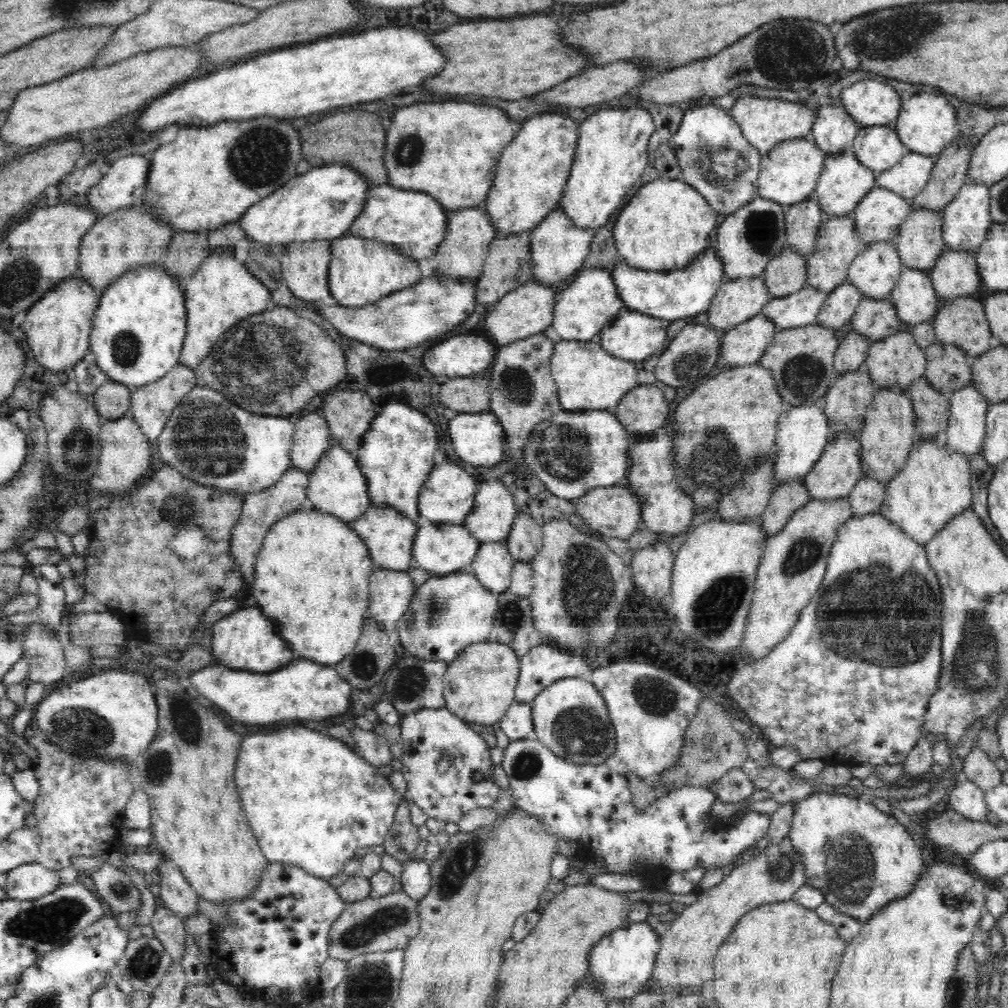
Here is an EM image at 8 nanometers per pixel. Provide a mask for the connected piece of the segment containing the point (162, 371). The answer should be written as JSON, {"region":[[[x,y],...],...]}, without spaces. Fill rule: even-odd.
{"region":[[[162,264],[153,266],[138,266],[136,270],[130,270],[126,272],[124,276],[120,276],[118,280],[114,280],[114,284],[110,284],[110,287],[105,291],[100,292],[100,302],[98,308],[95,310],[92,320],[92,331],[90,333],[90,348],[89,350],[96,355],[96,364],[102,371],[108,375],[108,379],[114,382],[122,383],[130,388],[144,386],[161,379],[167,372],[170,372],[171,368],[174,368],[179,363],[179,356],[183,349],[183,342],[187,332],[187,313],[186,313],[186,299],[184,299],[183,287],[179,284],[178,280],[175,280],[168,272],[165,272]]]}

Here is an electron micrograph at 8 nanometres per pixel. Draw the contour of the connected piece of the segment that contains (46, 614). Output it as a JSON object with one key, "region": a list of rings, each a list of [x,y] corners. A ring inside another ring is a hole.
{"region":[[[41,564],[30,567],[36,577],[39,591],[39,605],[31,611],[6,615],[3,619],[10,625],[29,625],[38,623],[56,630],[64,612],[65,595],[63,577],[55,564]]]}

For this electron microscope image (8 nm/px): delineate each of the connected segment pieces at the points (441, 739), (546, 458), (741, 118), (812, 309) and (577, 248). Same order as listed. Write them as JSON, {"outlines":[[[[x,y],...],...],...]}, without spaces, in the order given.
{"outlines":[[[[446,707],[421,708],[402,715],[399,727],[404,745],[404,767],[401,772],[408,783],[406,793],[410,802],[422,808],[429,818],[442,820],[446,824],[457,823],[464,814],[468,814],[474,808],[492,808],[499,797],[500,787],[493,779],[494,766],[490,758],[490,747],[463,719],[452,714]]],[[[604,410],[564,411],[539,422],[525,444],[526,468],[536,475],[554,496],[576,500],[594,487],[609,487],[626,481],[628,453],[633,435],[618,421],[616,413]]],[[[758,95],[739,96],[730,113],[734,121],[740,125],[748,142],[754,145],[761,155],[770,152],[771,148],[785,140],[811,137],[810,132],[817,115],[812,109],[800,103]]],[[[804,286],[802,290],[785,297],[771,297],[762,310],[777,329],[804,328],[818,324],[818,316],[828,294]]],[[[561,208],[550,211],[530,234],[530,250],[532,252],[532,271],[535,282],[556,288],[569,276],[578,274],[582,269],[586,257],[590,254],[590,244],[595,230],[580,228],[572,223],[572,219]]]]}

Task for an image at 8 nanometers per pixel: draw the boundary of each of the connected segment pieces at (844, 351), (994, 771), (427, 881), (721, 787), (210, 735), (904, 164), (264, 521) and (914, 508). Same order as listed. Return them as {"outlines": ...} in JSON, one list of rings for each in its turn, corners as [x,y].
{"outlines":[[[[852,330],[847,333],[838,345],[833,368],[838,375],[854,372],[864,366],[871,341],[862,334]]],[[[974,748],[964,758],[961,778],[974,782],[982,792],[1002,784],[1003,773],[980,748]]],[[[416,857],[403,864],[404,871],[400,876],[400,884],[404,894],[417,901],[427,895],[432,886],[429,866],[423,859]]],[[[734,769],[726,772],[714,785],[705,788],[714,792],[717,799],[723,803],[738,804],[751,798],[755,785],[742,769]]],[[[163,677],[153,684],[153,688],[158,704],[158,734],[150,748],[146,748],[144,756],[140,755],[134,761],[142,777],[141,790],[149,799],[152,846],[161,849],[176,863],[199,897],[218,904],[247,897],[258,888],[265,866],[270,862],[258,848],[236,794],[234,766],[242,738],[226,728],[220,715],[188,696],[178,679]]],[[[910,151],[892,168],[876,173],[875,186],[912,200],[928,184],[934,165],[934,156]]],[[[291,467],[274,486],[245,495],[242,512],[238,519],[238,524],[232,530],[230,542],[230,555],[234,557],[236,567],[240,569],[242,577],[244,577],[245,594],[251,594],[258,552],[260,552],[262,543],[270,527],[283,516],[301,509],[302,504],[306,502],[306,488],[308,484],[308,474]]],[[[942,439],[914,444],[904,468],[885,484],[880,512],[912,540],[925,545],[959,512],[972,506],[970,463],[965,454],[948,449]]]]}

